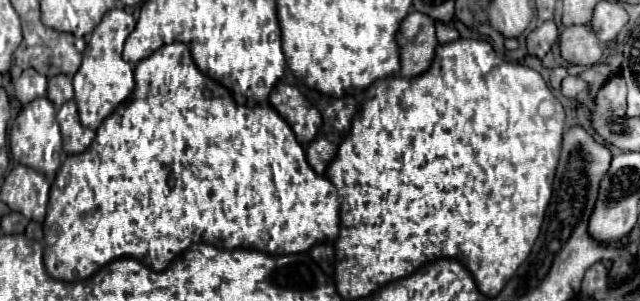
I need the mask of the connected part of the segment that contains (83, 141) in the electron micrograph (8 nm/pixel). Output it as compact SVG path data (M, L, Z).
M66 101L60 111L58 111L58 123L60 123L60 131L62 131L62 141L64 141L64 151L68 155L74 153L82 153L88 149L88 145L94 141L96 133L88 127L84 127L78 119L78 111L76 111L76 103L74 101Z

